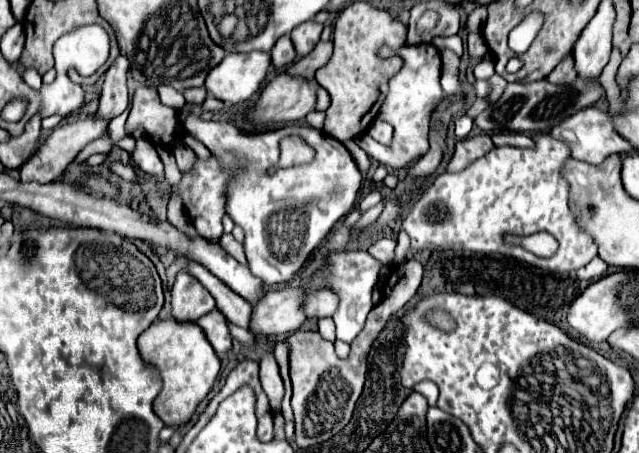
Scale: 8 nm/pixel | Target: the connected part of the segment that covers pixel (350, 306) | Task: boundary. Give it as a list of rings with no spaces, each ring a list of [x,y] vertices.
[[[344,251],[344,253],[336,253],[330,255],[324,263],[322,263],[322,271],[326,271],[326,279],[328,279],[328,287],[332,291],[338,291],[338,295],[342,295],[342,307],[338,307],[338,311],[334,313],[334,323],[336,323],[336,337],[340,341],[352,343],[356,339],[356,335],[364,329],[366,317],[370,313],[370,309],[374,307],[372,303],[372,291],[374,285],[378,281],[378,273],[382,269],[382,261],[374,259],[368,251]]]

